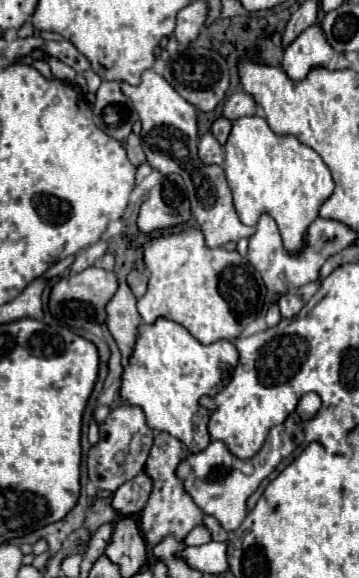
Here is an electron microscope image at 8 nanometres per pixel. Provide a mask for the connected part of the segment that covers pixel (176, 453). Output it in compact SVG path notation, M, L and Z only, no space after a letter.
M158 433L154 439L154 445L150 449L150 455L146 459L144 471L146 475L152 479L152 493L148 503L142 509L140 515L140 531L146 539L146 543L160 543L164 537L172 535L178 541L184 541L184 537L202 523L202 509L192 501L192 497L184 491L182 481L176 475L176 469L180 465L180 461L184 461L190 455L188 447L178 441L176 437L168 435L168 433Z

